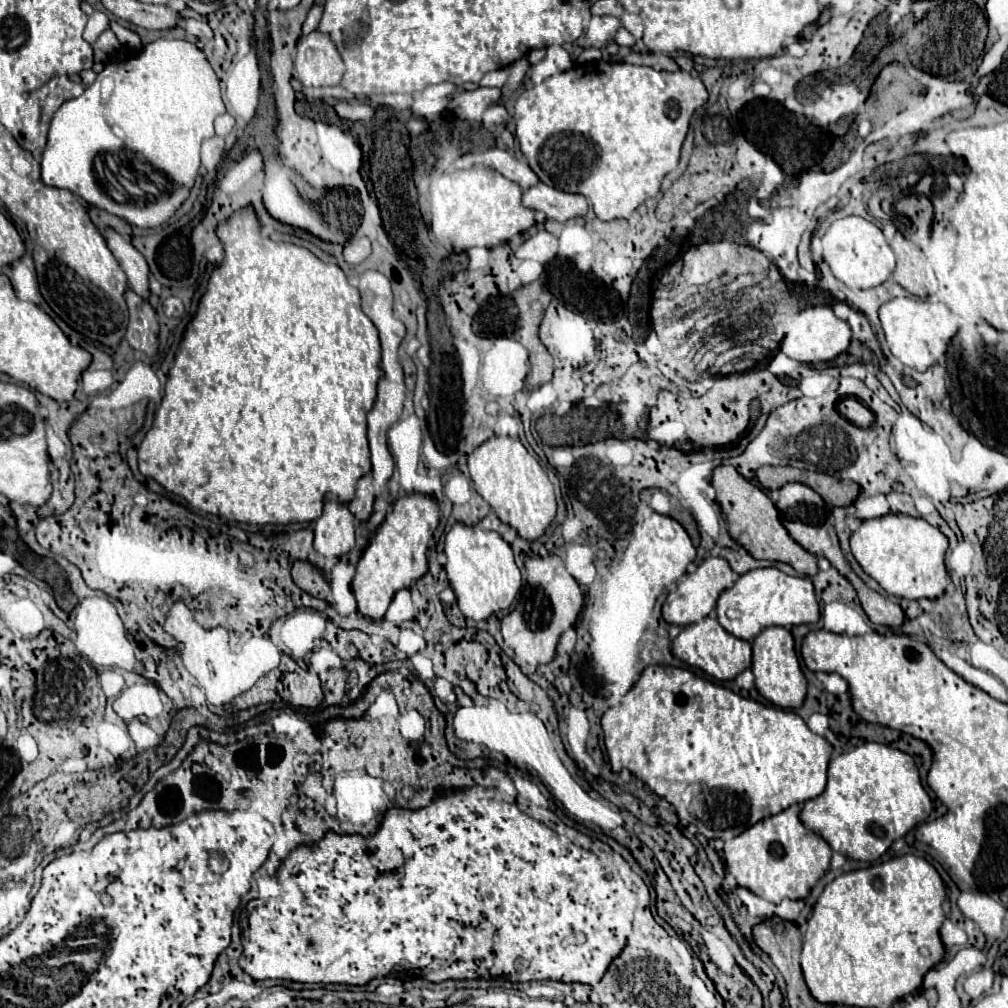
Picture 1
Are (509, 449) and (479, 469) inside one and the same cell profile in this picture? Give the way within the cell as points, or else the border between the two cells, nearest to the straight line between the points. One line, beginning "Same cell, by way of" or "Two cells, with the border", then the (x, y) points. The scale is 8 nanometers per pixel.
Same cell, by way of (494, 459)

